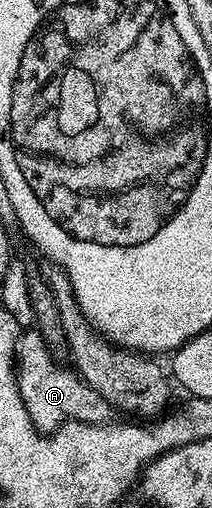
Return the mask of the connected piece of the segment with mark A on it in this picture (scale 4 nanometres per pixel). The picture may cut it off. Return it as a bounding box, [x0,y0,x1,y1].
[16,329,112,433]

